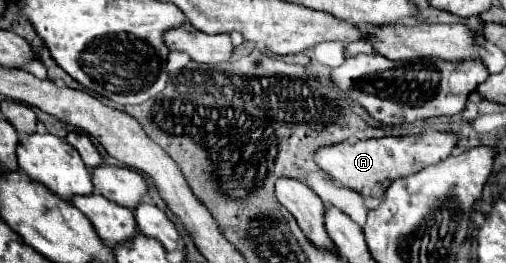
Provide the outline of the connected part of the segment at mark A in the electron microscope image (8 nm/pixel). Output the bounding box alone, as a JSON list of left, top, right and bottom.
[315,131,457,197]

